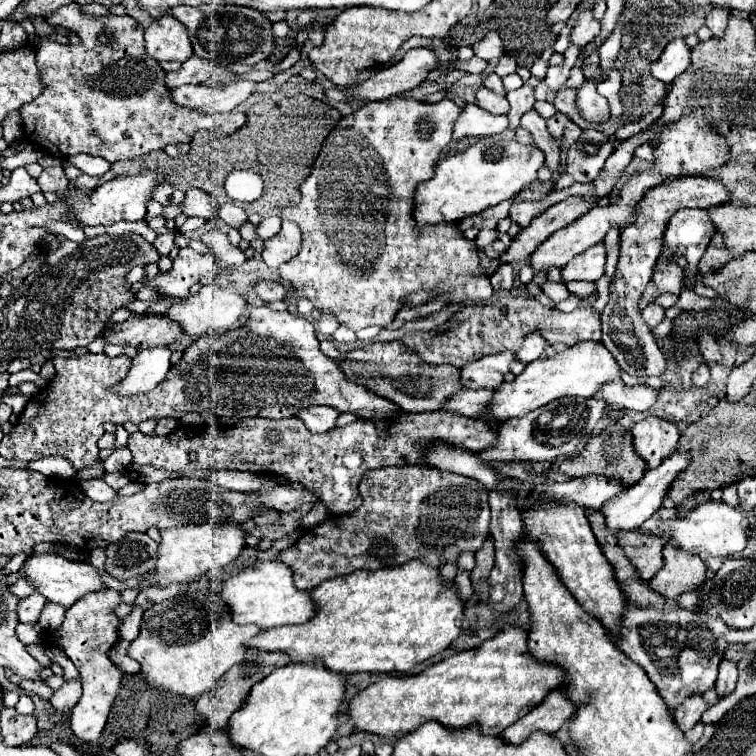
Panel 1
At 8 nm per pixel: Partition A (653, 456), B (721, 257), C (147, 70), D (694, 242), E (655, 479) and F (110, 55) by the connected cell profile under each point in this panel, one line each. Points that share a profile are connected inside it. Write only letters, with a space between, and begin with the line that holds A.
A
B
C F
D
E

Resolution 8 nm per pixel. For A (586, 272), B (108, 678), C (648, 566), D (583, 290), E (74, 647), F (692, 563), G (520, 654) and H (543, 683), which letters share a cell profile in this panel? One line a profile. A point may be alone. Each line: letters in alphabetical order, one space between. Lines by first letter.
A
B E
C
D
F
G H

